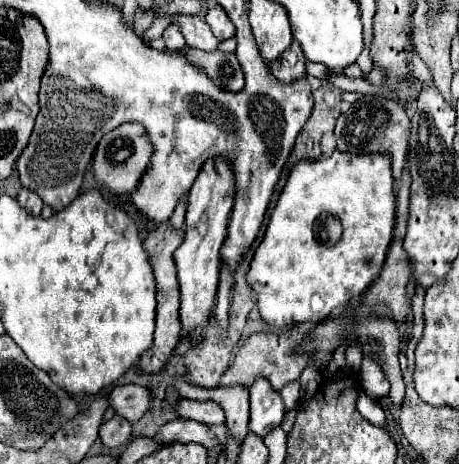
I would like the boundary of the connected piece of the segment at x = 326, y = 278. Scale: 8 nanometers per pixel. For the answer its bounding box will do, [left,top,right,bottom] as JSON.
[246,151,396,327]

